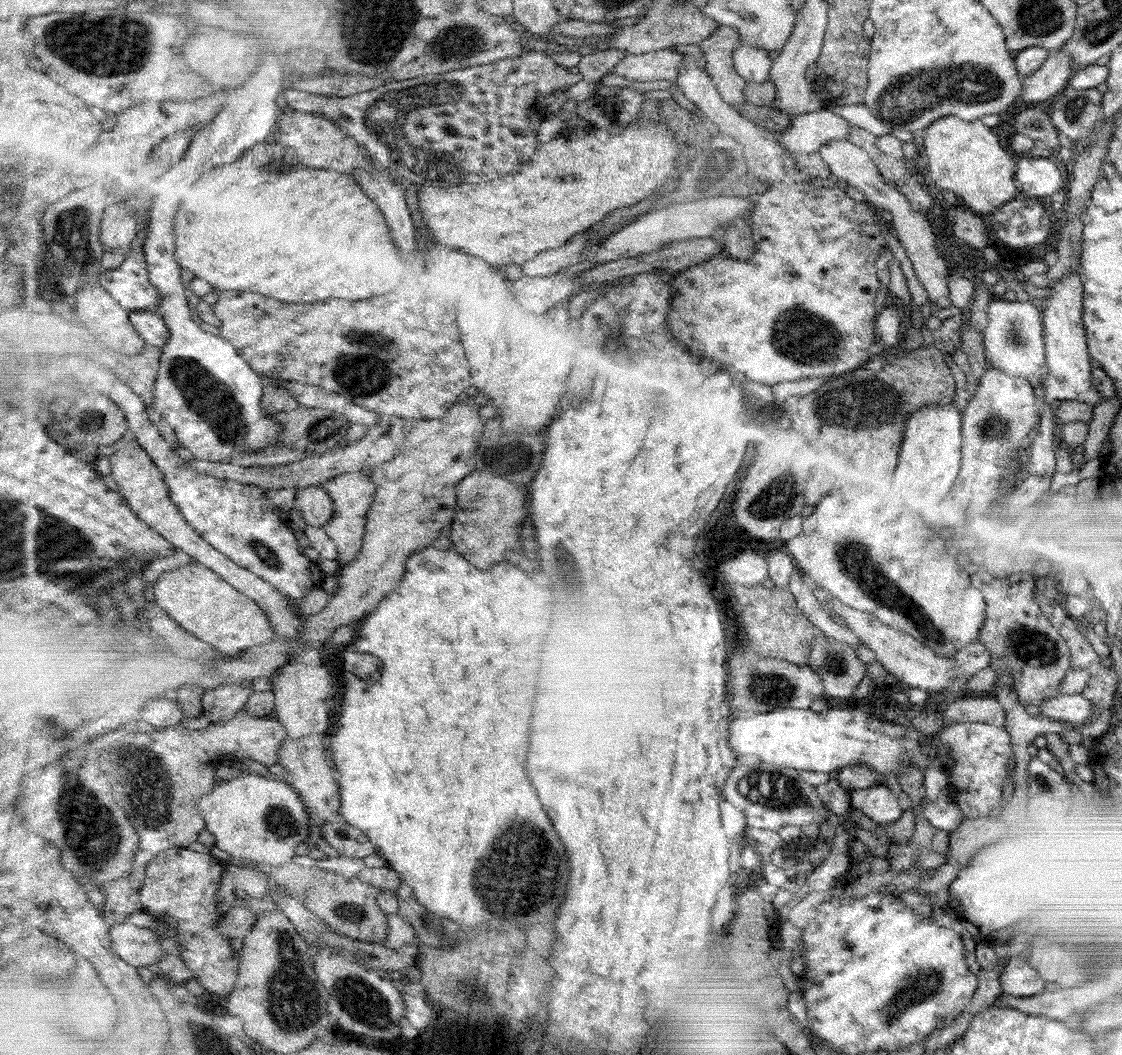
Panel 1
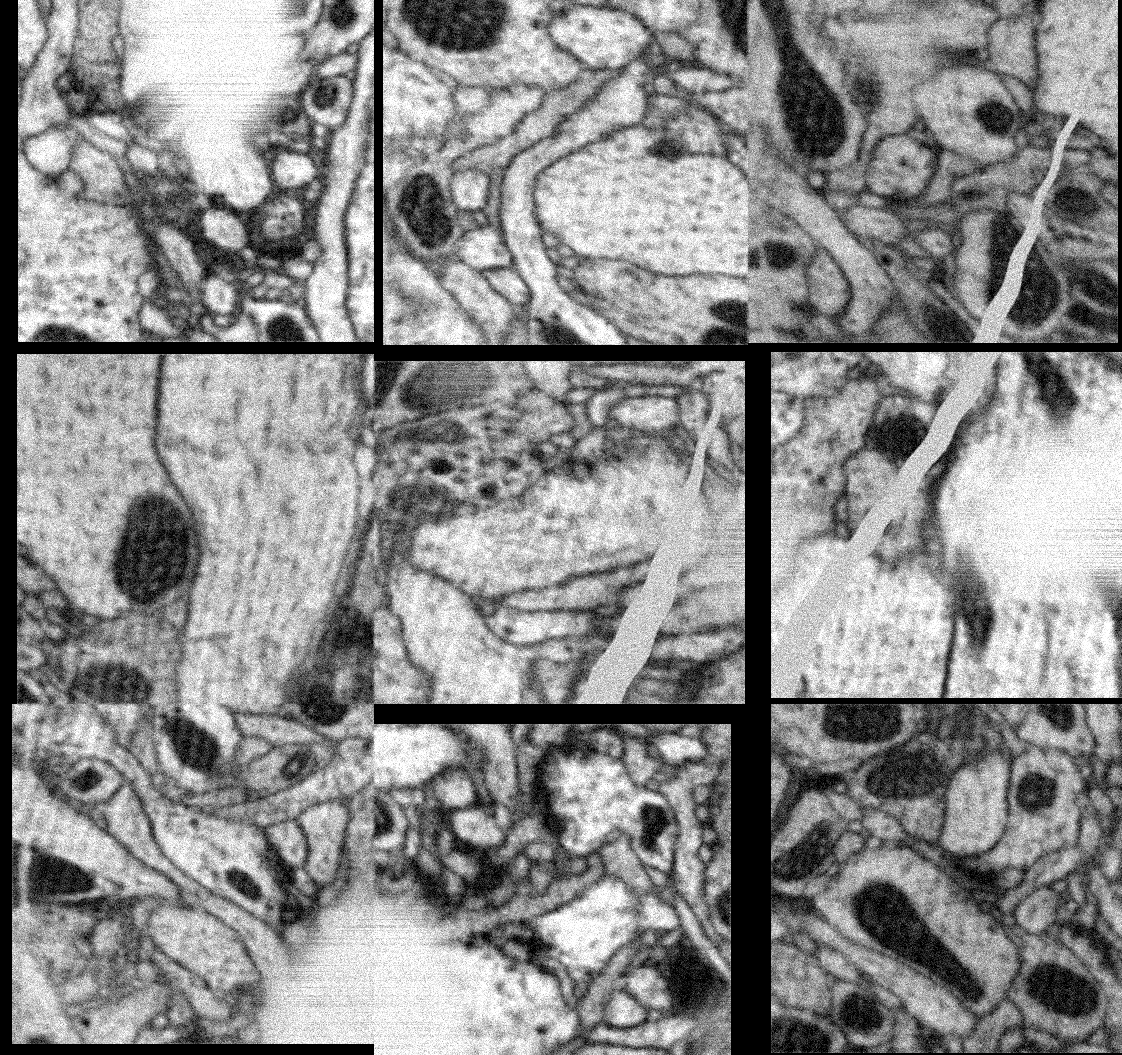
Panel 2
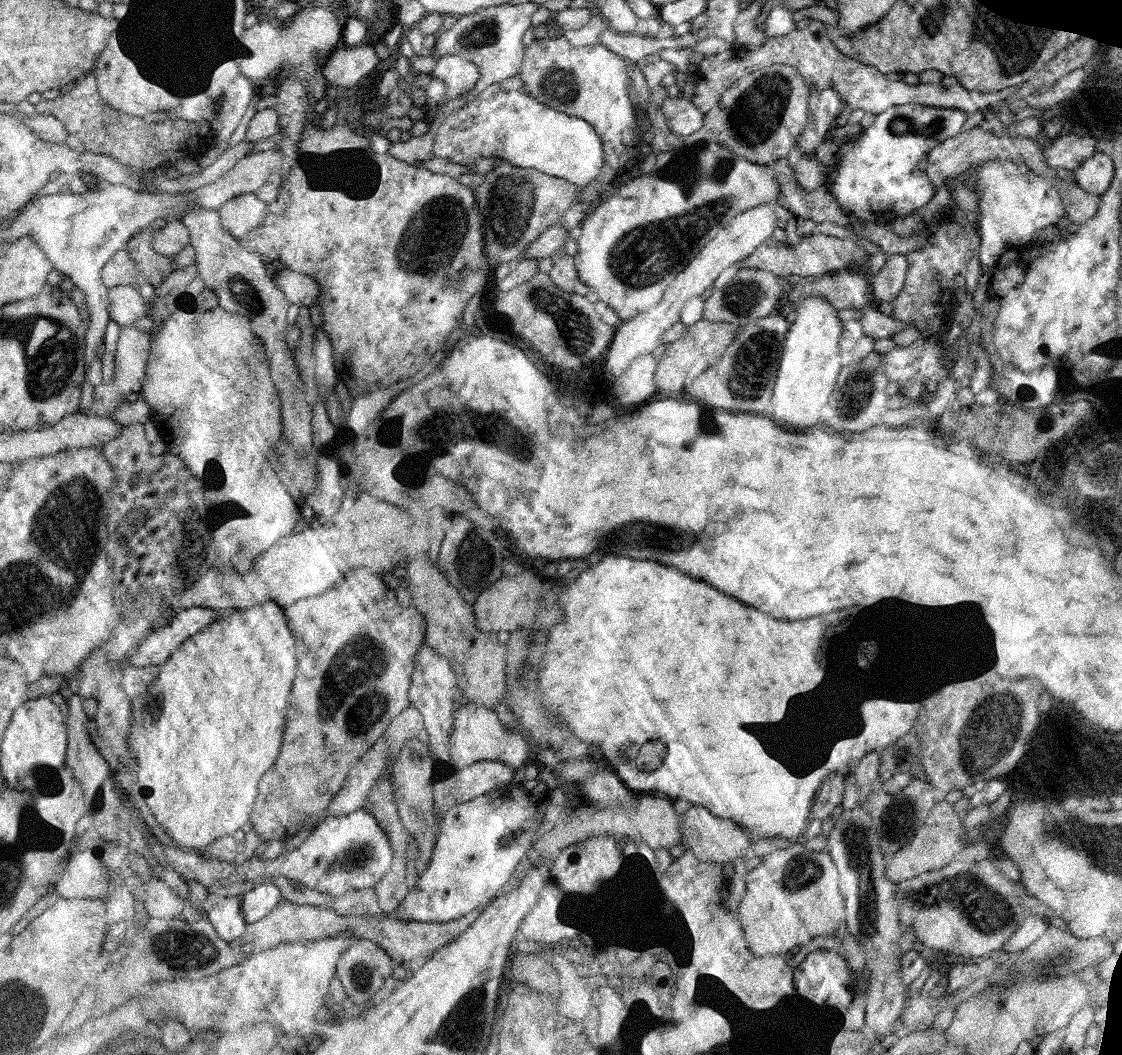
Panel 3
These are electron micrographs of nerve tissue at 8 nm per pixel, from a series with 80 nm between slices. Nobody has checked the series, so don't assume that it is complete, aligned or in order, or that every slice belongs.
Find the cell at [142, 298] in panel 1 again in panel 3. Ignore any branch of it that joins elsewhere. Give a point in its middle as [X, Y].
[227, 917]

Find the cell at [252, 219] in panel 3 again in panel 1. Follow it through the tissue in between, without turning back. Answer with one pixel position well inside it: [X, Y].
[808, 133]

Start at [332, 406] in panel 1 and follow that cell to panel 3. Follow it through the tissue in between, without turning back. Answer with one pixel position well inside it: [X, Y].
[356, 789]

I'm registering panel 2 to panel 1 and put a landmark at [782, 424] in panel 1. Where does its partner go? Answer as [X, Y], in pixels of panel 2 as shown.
[835, 792]

